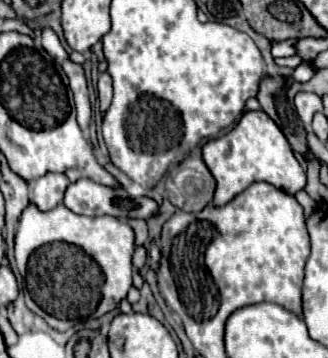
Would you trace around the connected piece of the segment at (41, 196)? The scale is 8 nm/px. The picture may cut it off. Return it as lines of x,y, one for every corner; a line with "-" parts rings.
51,172
51,174
39,178
39,180
35,180
31,184
29,200
41,212
53,210
55,206
59,206
63,202
63,192
65,192
67,184
69,184
67,176
59,176
59,174
53,174

